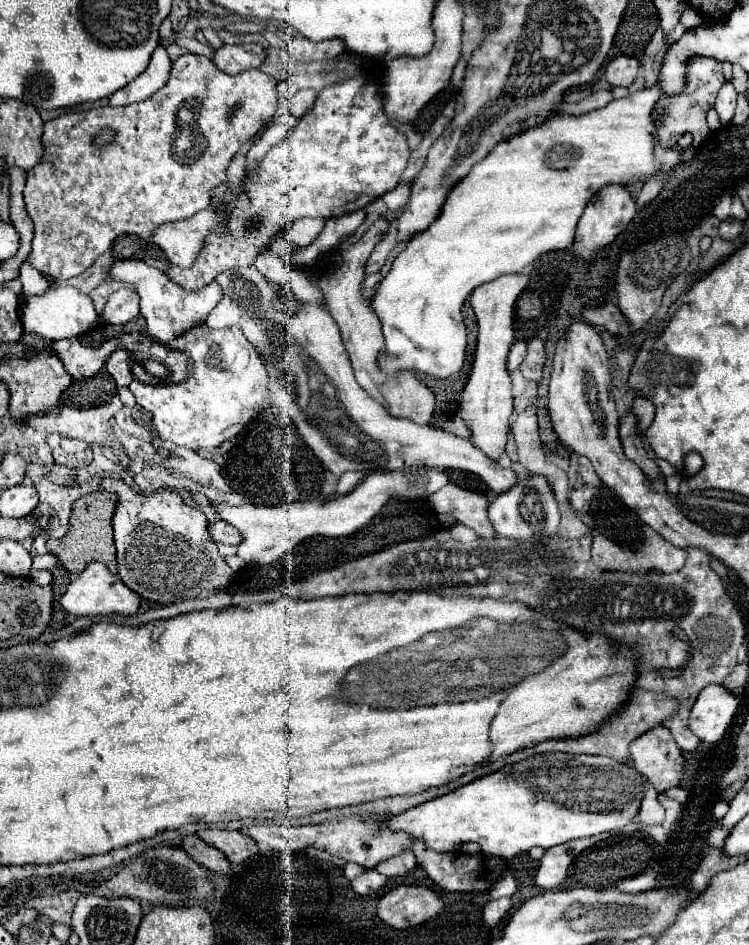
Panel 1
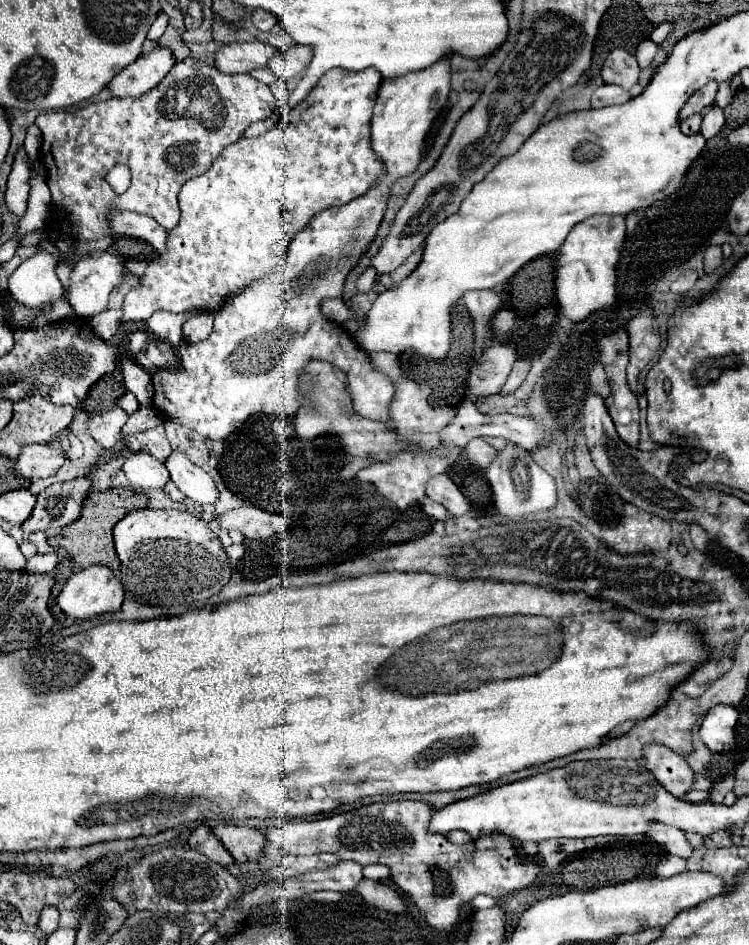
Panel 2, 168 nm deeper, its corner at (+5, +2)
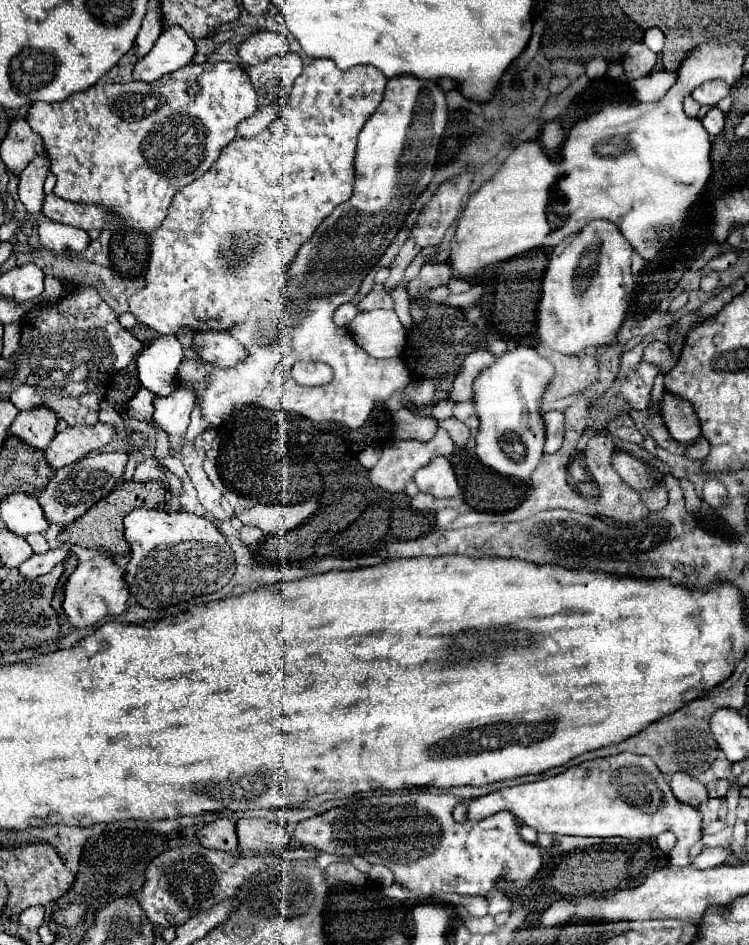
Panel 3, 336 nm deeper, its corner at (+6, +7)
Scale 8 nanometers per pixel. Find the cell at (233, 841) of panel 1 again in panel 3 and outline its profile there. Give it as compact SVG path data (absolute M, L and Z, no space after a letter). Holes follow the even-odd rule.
M250 817L238 821L238 843L242 851L276 851L290 845L290 833L278 823Z

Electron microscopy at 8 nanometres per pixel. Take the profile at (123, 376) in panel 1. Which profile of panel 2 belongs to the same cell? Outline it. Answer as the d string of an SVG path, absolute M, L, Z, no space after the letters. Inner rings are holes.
M123 356L119 360L119 366L121 366L121 374L125 378L125 388L137 396L141 406L151 404L151 374L147 370L143 370L129 356Z

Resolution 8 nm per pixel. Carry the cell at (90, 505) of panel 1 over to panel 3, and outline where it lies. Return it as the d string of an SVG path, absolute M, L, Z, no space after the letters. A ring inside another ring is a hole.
M148 481L148 483L122 483L110 497L104 497L94 505L94 509L88 509L82 517L66 525L58 539L60 543L74 543L80 547L94 547L96 551L110 551L112 555L126 555L130 551L130 543L124 537L124 525L122 519L134 511L136 507L162 507L166 503L166 487L160 481Z

